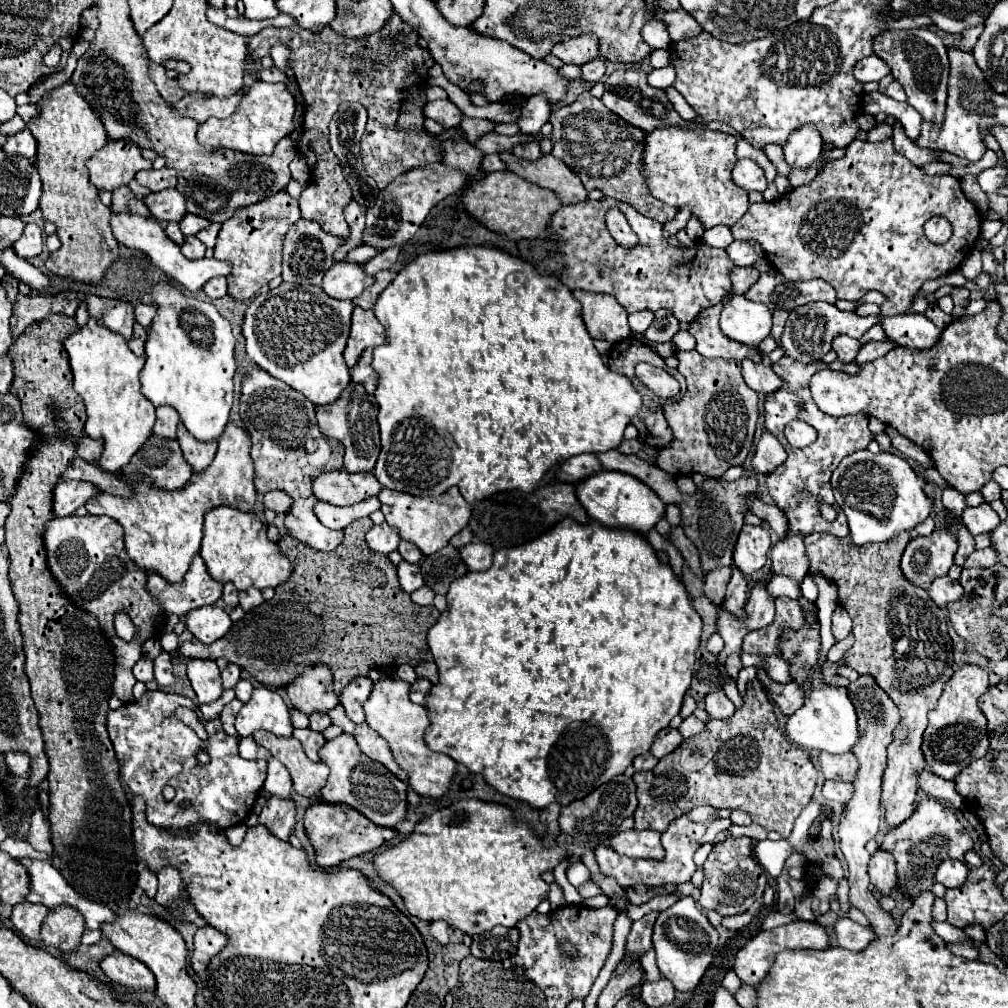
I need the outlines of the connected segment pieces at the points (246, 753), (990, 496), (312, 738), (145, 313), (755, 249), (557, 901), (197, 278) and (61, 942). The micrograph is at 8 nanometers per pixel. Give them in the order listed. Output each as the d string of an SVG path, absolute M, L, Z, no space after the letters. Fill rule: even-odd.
M252 737L240 739L240 755L244 759L268 759L270 757L270 753L264 747L260 747Z
M988 481L982 489L980 489L980 493L982 493L982 497L984 497L984 501L986 503L990 503L990 501L994 501L994 499L1000 499L1000 485L996 485L996 481Z
M294 729L292 735L302 743L306 755L308 755L312 761L318 761L318 759L320 759L320 757L318 757L318 749L326 743L326 739L324 739L320 733L316 733L316 731L312 731L312 729Z
M138 305L134 313L136 313L136 321L142 327L148 327L150 321L152 321L152 317L154 317L154 313L156 313L156 307L152 307L152 305Z
M732 241L726 247L726 253L728 253L730 261L738 267L750 267L752 263L756 263L758 259L764 257L764 253L760 253L760 245L756 245L756 241Z
M552 883L552 885L550 885L548 901L550 901L552 909L562 909L562 907L566 907L566 901L564 901L564 895L562 895L562 889L558 887L558 883Z
M110 209L112 217L110 217L110 229L112 229L112 235L116 237L116 241L124 243L126 247L130 249L138 249L142 253L146 253L150 257L150 261L162 269L168 277L176 279L182 287L186 287L188 291L198 291L206 281L210 281L212 277L218 277L218 275L230 275L232 271L232 265L228 261L218 261L218 259L200 259L200 261L188 261L182 253L180 253L180 247L170 241L164 233L164 229L160 227L158 219L154 217L142 217L142 215L136 215L136 213L116 213L114 209Z
M70 905L50 909L42 923L42 939L60 951L74 951L80 945L84 931L84 917Z

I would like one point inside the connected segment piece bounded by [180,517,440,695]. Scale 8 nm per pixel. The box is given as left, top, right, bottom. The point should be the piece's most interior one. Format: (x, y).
(345, 608)

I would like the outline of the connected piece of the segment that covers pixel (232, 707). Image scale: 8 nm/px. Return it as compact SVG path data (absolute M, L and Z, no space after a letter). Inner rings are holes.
M232 699L224 709L222 709L222 713L220 713L220 721L222 721L222 727L224 727L224 731L228 731L228 735L234 735L234 737L238 737L238 733L236 733L236 729L234 729L234 717L236 717L236 713L240 711L240 707L242 707L244 703L240 701L240 699Z

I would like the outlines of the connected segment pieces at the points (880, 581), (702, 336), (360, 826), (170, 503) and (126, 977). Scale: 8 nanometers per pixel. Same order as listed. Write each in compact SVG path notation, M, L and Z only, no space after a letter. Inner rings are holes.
M910 531L898 533L890 541L884 543L868 543L868 545L854 545L850 537L834 537L830 533L810 533L806 543L806 553L810 557L810 571L824 575L830 583L838 589L838 603L850 613L852 617L852 635L854 645L848 649L842 657L842 661L852 667L858 673L872 673L878 681L878 685L888 693L888 697L896 703L900 711L900 723L892 731L894 741L888 745L888 767L884 771L884 783L882 783L882 805L886 815L886 825L898 827L902 821L906 821L914 813L914 799L918 791L918 775L926 767L924 753L920 749L922 735L928 725L928 711L936 705L940 691L944 689L946 681L952 677L952 643L946 631L946 615L940 607L934 605L934 601L928 597L928 593L922 587L910 585L906 581L902 569L900 569L900 557L912 539Z
M721 301L718 305L710 307L710 309L704 309L696 321L690 323L690 335L696 339L696 351L702 355L702 357L708 357L708 359L716 359L716 357L722 357L722 359L736 359L736 361L742 361L742 359L750 359L754 363L760 363L762 355L758 353L756 347L752 345L740 345L736 341L728 341L728 337L724 337L720 333L720 327L718 327L718 317L720 317L720 309L723 309L724 302Z
M314 803L306 809L304 815L304 829L308 833L308 839L316 853L316 863L320 867L334 867L336 863L368 853L384 843L388 843L396 831L378 827L372 821L368 821L362 813L356 813L356 809L350 809L348 805L332 805L332 803Z
M228 423L218 439L218 453L214 461L184 485L184 489L156 489L142 475L126 475L116 471L116 477L124 479L132 487L130 497L116 497L98 493L90 497L86 509L90 515L108 515L124 527L124 543L128 555L150 573L160 573L166 581L180 583L190 567L192 557L200 551L202 523L206 511L226 505L240 511L252 511L256 489L254 489L254 465L250 459L250 437L244 429Z
M114 951L106 955L100 961L100 967L116 987L122 987L126 991L154 991L156 987L152 971L142 961L126 953Z

